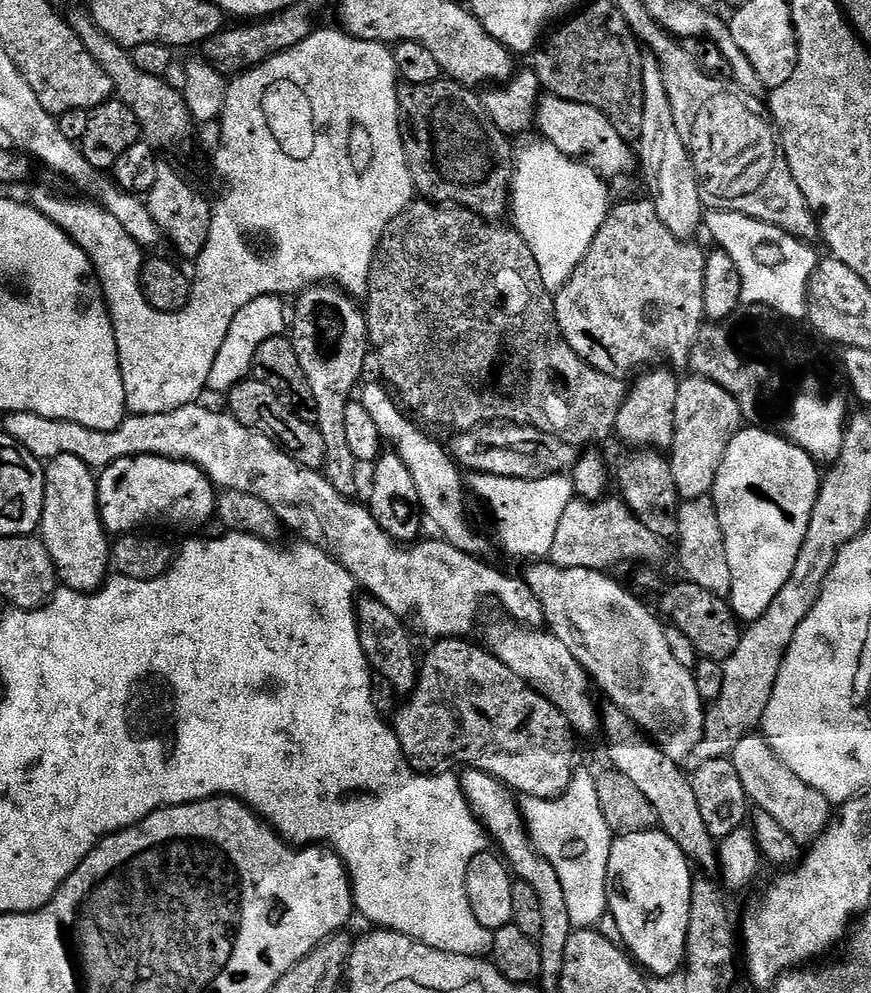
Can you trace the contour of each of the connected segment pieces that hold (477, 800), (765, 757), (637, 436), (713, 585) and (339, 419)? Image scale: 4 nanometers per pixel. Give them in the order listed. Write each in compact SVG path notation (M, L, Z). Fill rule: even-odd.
M469 768L459 777L460 788L479 820L491 843L500 847L499 855L506 861L511 875L516 880L534 886L538 902L542 906L542 934L538 937L541 952L541 970L544 974L559 974L566 970L566 946L574 931L570 922L570 910L566 907L566 894L562 894L562 882L558 882L558 873L542 853L532 845L532 835L524 823L524 814L520 810L517 793L507 788L498 778L476 768Z
M753 734L743 739L732 751L730 759L734 770L738 770L738 778L742 778L749 801L759 811L771 814L782 825L782 830L794 838L794 842L811 846L827 831L834 819L833 805L821 792L802 782L802 778L798 778L790 766L780 761L765 736Z
M656 366L645 371L636 382L629 387L622 410L618 410L615 439L629 444L632 450L668 450L672 447L675 434L675 406L680 384L677 373L667 367Z
M711 497L683 501L679 512L679 534L676 539L680 566L689 583L700 586L716 597L729 599L732 594L733 579L722 538L721 523L718 522L716 506Z
M313 286L299 293L296 313L290 316L290 339L294 346L294 354L298 354L298 366L302 366L302 374L306 374L306 382L310 382L310 390L314 393L316 403L315 426L326 438L343 438L346 434L346 406L353 403L352 391L364 372L364 363L370 360L368 343L368 318L363 307L360 308L355 299L336 286Z

